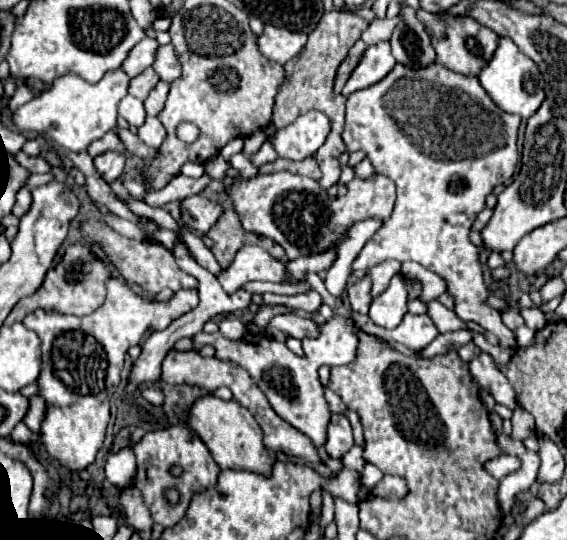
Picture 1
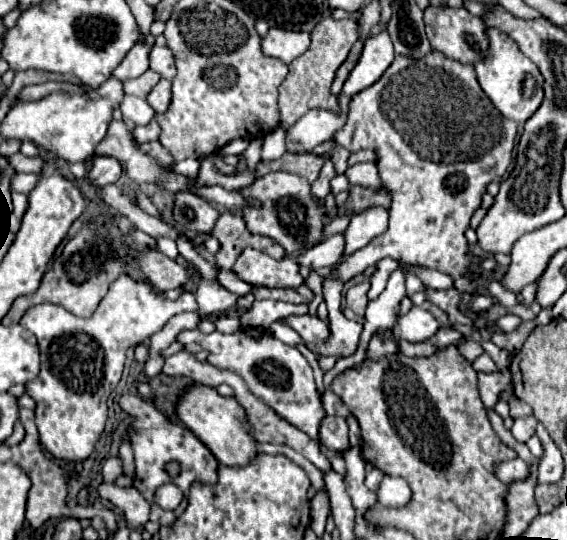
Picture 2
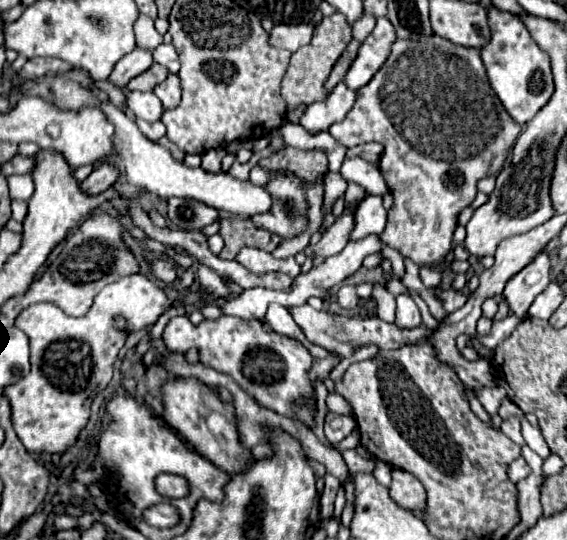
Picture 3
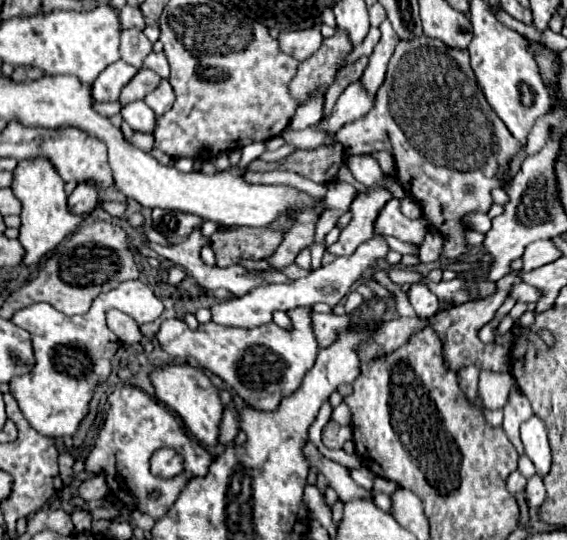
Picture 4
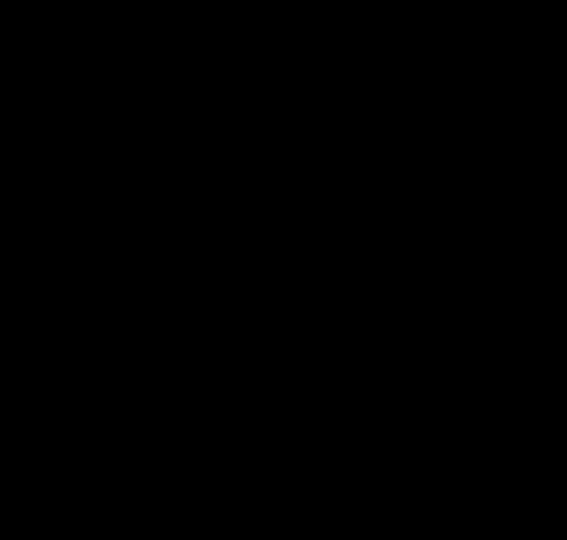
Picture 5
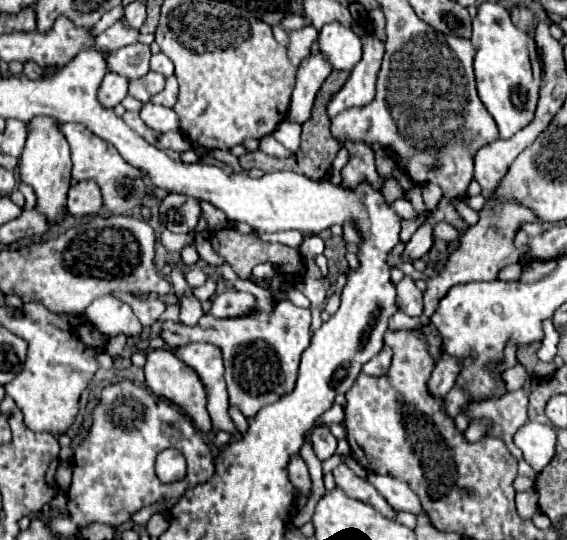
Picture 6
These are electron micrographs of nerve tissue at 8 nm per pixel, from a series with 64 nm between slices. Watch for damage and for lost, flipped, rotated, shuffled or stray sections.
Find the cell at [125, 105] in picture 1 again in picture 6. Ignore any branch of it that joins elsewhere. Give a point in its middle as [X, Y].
[163, 119]

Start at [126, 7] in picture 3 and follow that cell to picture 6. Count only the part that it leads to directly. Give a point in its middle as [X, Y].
[62, 44]

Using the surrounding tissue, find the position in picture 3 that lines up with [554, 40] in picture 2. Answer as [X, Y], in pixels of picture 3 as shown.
[566, 33]

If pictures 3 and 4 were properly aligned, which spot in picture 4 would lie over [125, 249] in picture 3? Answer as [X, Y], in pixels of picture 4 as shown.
[118, 257]

